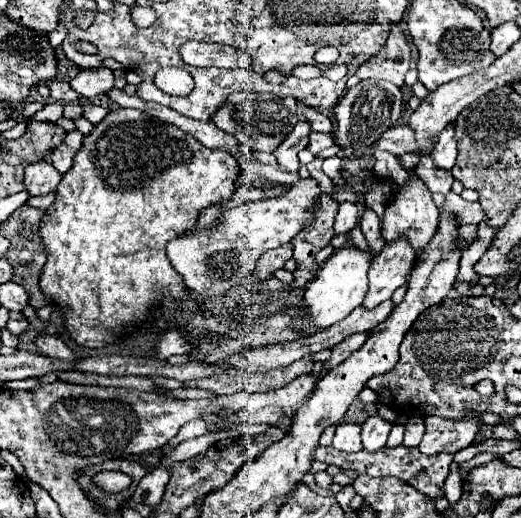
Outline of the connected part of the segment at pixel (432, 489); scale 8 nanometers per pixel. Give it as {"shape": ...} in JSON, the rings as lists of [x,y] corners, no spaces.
{"shape":[[[399,444],[397,448],[381,448],[379,452],[339,452],[333,446],[319,446],[315,450],[315,460],[327,462],[327,464],[335,464],[343,470],[355,470],[359,474],[369,474],[369,476],[397,476],[401,480],[405,480],[407,484],[415,486],[419,492],[427,494],[429,498],[443,498],[445,496],[445,478],[449,476],[449,466],[453,462],[451,456],[447,454],[439,454],[439,456],[423,456],[417,448],[407,448],[403,444]]]}

